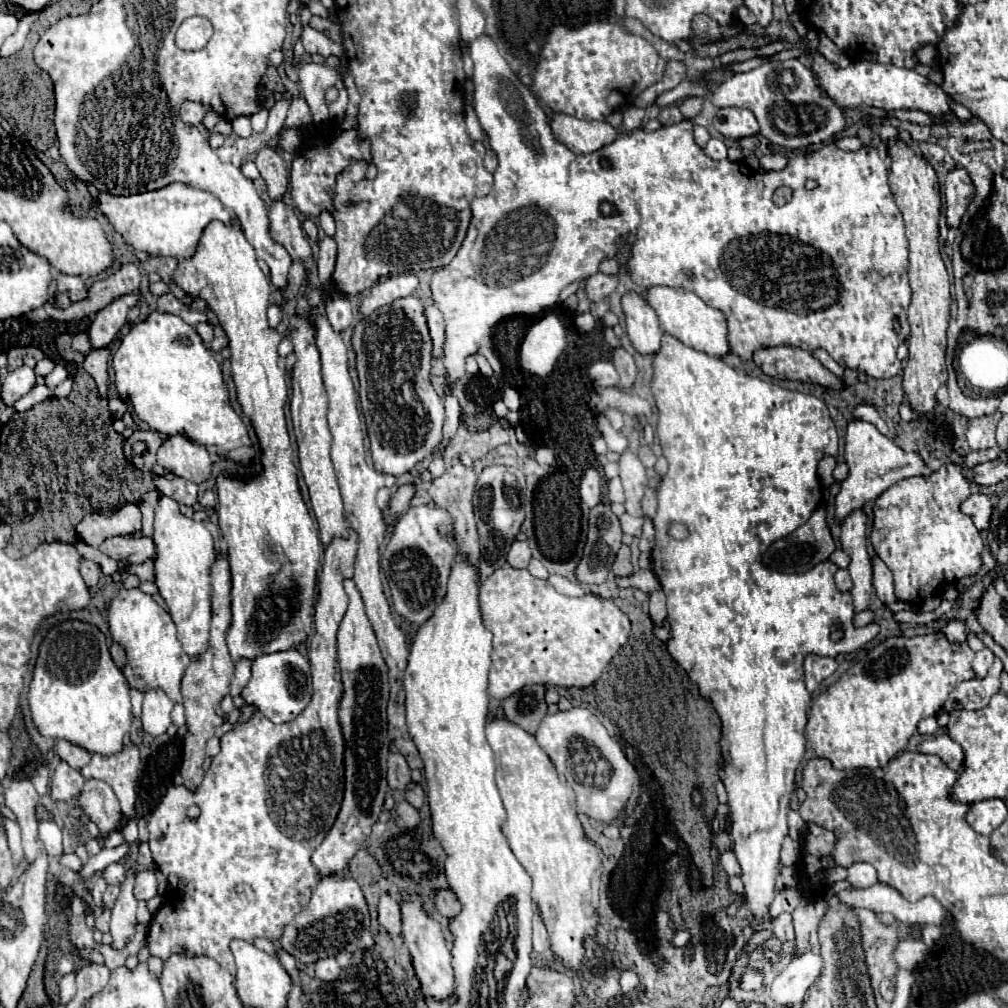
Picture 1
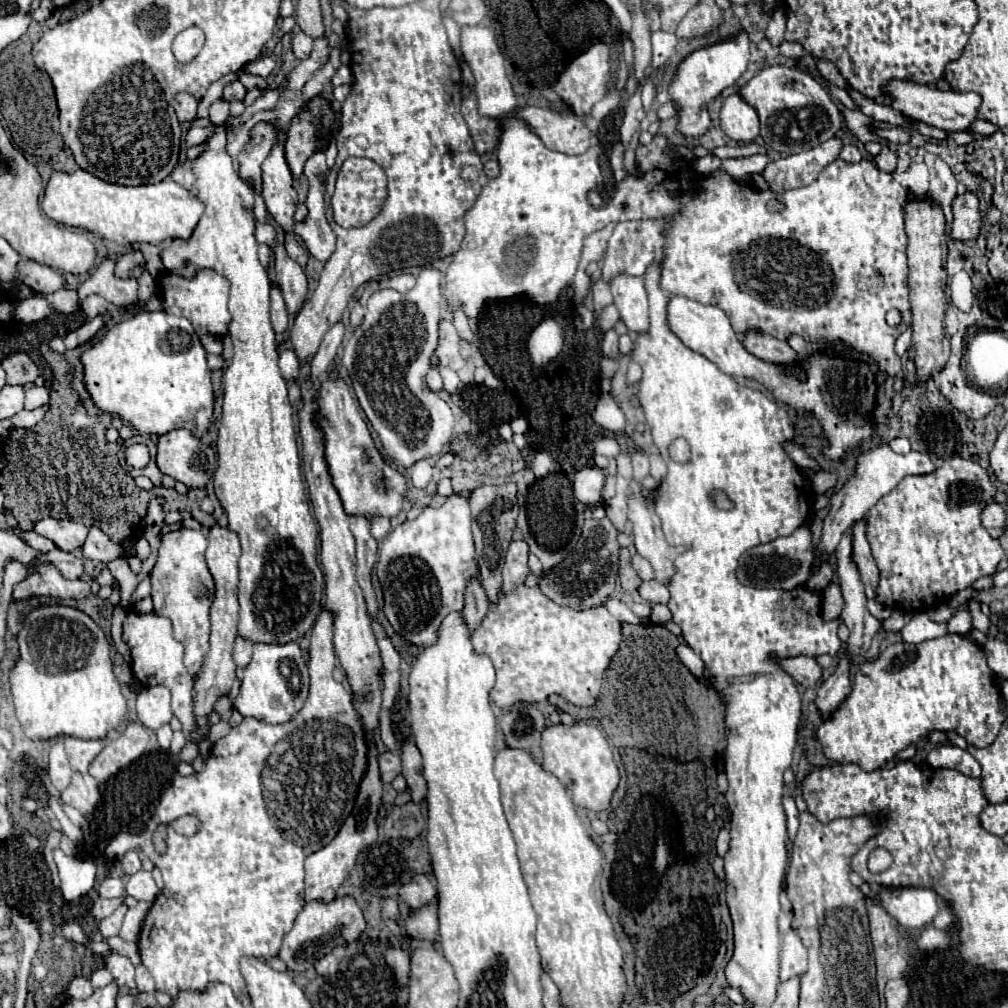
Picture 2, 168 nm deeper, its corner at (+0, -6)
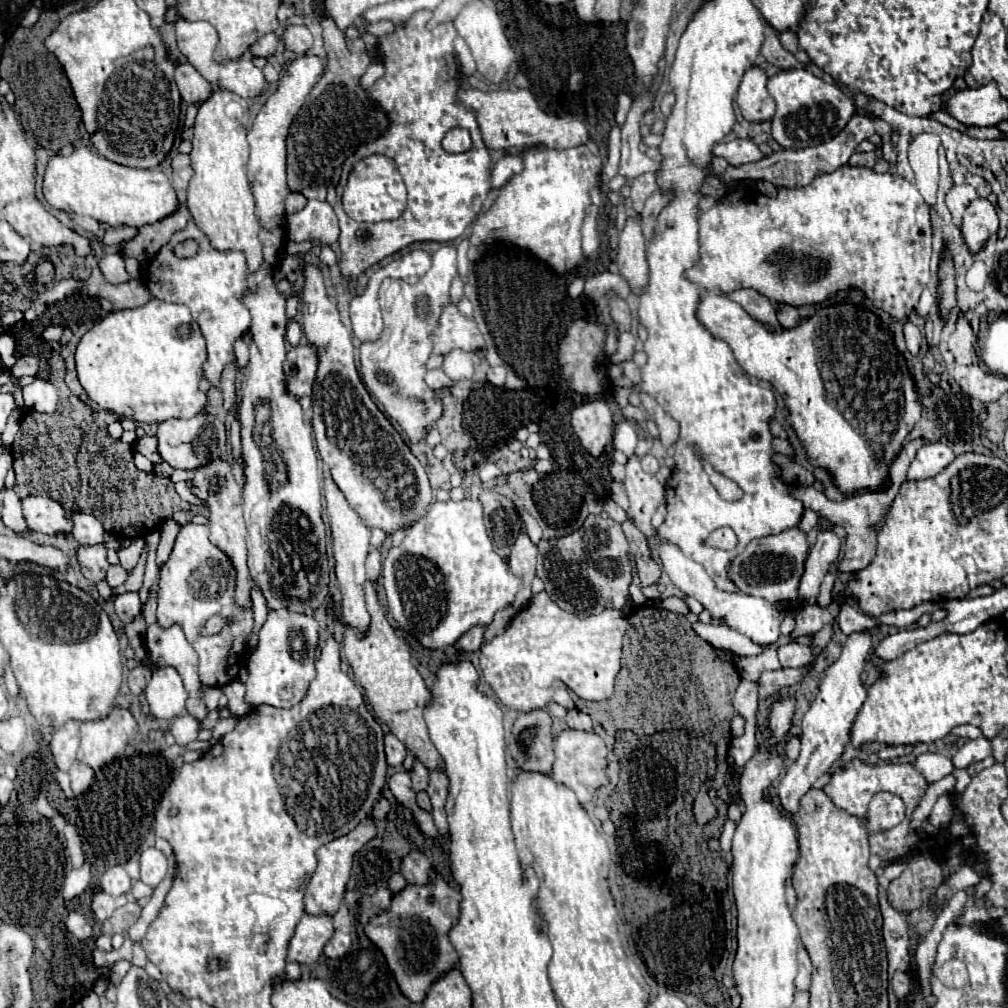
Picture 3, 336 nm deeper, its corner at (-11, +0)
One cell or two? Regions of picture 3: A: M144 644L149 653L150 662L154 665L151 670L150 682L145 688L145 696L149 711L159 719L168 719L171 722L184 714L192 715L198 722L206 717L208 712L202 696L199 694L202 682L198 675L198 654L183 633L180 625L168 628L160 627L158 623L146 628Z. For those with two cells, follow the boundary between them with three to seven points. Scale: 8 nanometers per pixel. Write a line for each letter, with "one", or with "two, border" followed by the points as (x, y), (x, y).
A: two, border (154, 668), (167, 665), (175, 668), (188, 692), (186, 712)

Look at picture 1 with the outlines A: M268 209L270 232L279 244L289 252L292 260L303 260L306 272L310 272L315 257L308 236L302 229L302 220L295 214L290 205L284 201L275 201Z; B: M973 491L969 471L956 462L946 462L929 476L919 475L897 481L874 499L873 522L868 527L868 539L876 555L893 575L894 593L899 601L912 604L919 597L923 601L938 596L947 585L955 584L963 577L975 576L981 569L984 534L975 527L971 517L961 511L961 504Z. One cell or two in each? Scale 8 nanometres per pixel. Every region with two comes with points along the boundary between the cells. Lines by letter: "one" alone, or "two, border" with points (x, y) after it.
A: one
B: one

